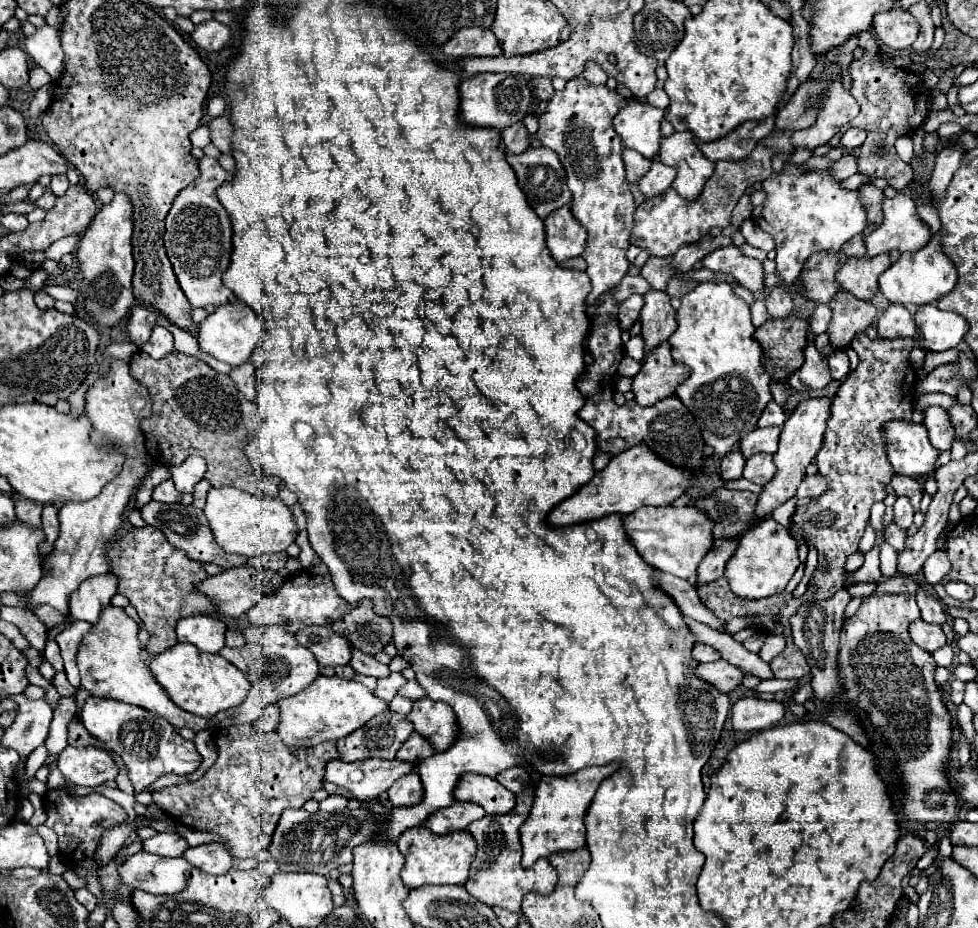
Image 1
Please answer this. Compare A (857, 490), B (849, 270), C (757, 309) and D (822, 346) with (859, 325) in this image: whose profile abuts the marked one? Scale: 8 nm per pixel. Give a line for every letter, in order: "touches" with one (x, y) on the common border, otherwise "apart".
A: touches (854, 337)
B: touches (854, 295)
C: apart
D: touches (830, 342)

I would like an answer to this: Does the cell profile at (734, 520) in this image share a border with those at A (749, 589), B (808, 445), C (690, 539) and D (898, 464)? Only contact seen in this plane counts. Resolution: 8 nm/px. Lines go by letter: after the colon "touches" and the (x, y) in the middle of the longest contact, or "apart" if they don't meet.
A: touches (750, 529)
B: touches (755, 507)
C: touches (708, 516)
D: apart

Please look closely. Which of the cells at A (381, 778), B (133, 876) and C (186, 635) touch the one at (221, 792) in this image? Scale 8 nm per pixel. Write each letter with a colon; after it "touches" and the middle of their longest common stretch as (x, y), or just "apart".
A: touches (324, 766)
B: apart
C: apart

